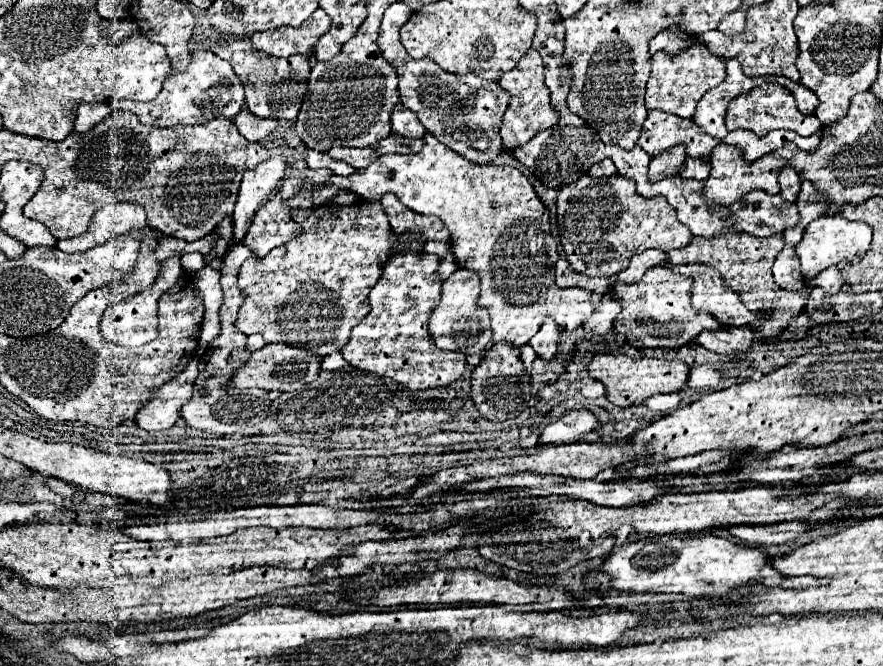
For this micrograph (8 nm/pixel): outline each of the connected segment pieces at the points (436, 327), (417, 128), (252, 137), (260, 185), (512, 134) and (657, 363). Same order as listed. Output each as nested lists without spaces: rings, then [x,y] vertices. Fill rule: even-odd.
[[[460,268],[442,284],[440,304],[434,308],[430,318],[432,340],[442,350],[462,352],[462,354],[480,354],[492,340],[490,316],[478,306],[480,294],[480,276],[472,270]]]
[[[400,102],[394,106],[392,112],[392,132],[398,136],[406,136],[406,138],[422,138],[426,134],[424,126],[418,122],[418,116],[412,114],[410,110],[406,110]]]
[[[246,106],[242,108],[242,112],[238,114],[238,118],[234,118],[234,124],[238,128],[238,132],[248,140],[248,142],[262,142],[268,134],[274,132],[274,128],[278,126],[276,120],[266,120],[266,118],[256,118],[254,114],[250,114],[250,110],[246,110]]]
[[[272,156],[254,170],[244,172],[238,202],[232,214],[234,220],[234,242],[240,242],[246,236],[250,220],[258,206],[276,190],[276,186],[284,180],[286,158]]]
[[[528,50],[510,72],[502,74],[498,84],[512,96],[510,106],[504,114],[502,130],[500,130],[504,150],[512,150],[512,146],[520,146],[522,142],[528,142],[530,138],[534,138],[540,130],[554,126],[554,122],[558,120],[558,112],[550,106],[550,92],[544,84],[544,66],[536,50]]]
[[[594,354],[588,362],[588,374],[606,386],[606,398],[614,406],[628,408],[632,404],[642,404],[646,398],[656,394],[678,392],[688,380],[690,366],[682,360],[658,360],[658,358],[630,358],[626,354]]]

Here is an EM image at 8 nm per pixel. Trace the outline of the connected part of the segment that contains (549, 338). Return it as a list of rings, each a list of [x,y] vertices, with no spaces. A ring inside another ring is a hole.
[[[546,318],[538,330],[538,334],[528,342],[536,354],[544,360],[552,360],[556,354],[556,346],[558,346],[558,324],[552,318]]]

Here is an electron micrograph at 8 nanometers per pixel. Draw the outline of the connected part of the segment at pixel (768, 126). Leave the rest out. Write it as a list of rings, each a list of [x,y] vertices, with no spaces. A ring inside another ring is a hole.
[[[762,84],[760,88],[754,88],[750,94],[744,94],[736,102],[732,102],[726,112],[726,126],[728,130],[738,130],[738,128],[750,130],[756,136],[766,136],[770,130],[776,128],[792,130],[800,136],[812,136],[822,128],[816,116],[798,114],[798,108],[794,106],[794,98],[790,98],[790,94],[786,94],[786,90],[782,90],[780,84]]]

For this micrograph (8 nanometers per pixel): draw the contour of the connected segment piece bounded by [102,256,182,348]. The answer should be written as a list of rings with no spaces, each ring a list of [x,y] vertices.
[[[173,256],[163,261],[162,278],[158,278],[158,282],[150,290],[146,290],[142,294],[136,294],[134,298],[122,300],[118,304],[112,304],[104,312],[104,316],[102,316],[102,336],[108,342],[112,342],[116,346],[126,346],[126,348],[136,348],[136,346],[144,346],[144,344],[152,342],[158,336],[158,316],[156,316],[158,298],[162,296],[164,290],[168,290],[178,280],[180,274],[182,274],[180,256]]]

